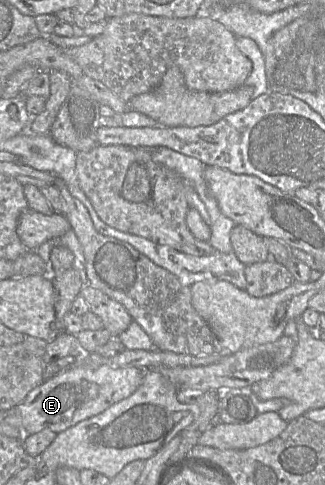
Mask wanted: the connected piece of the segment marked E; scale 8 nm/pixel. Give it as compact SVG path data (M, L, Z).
M102 365L92 369L71 366L53 377L43 380L16 406L23 433L30 435L49 429L58 434L129 397L140 387L143 378L144 370L137 367L112 368Z

